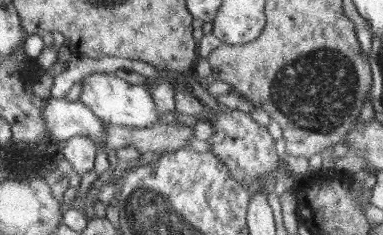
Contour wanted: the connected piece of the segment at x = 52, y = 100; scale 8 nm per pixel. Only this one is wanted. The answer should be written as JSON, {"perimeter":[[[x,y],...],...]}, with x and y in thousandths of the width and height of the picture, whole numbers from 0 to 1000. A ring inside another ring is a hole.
{"perimeter":[[[133,409],[110,468],[131,579],[167,609],[196,574],[235,583],[253,626],[277,579],[277,528],[211,430],[180,434]]]}

